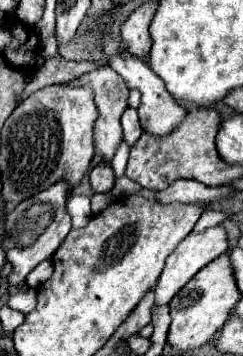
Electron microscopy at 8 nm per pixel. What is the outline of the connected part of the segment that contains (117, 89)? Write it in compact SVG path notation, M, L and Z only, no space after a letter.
M104 66L100 70L94 70L70 84L90 84L94 88L94 94L96 94L96 106L98 106L98 120L96 120L96 128L94 128L94 146L96 150L100 152L102 160L104 162L110 162L114 152L116 152L116 146L118 142L122 140L122 126L120 126L120 116L122 112L128 108L128 86L124 84L122 76L118 72L114 72L110 66Z

